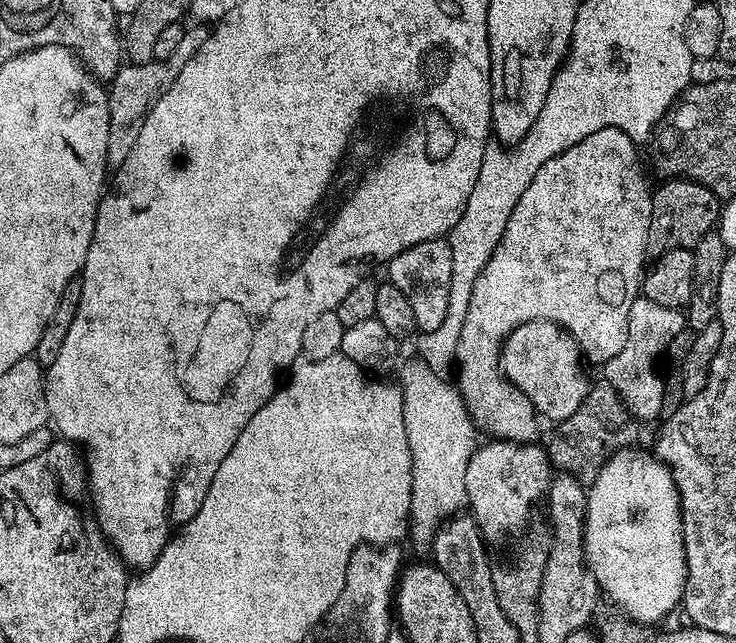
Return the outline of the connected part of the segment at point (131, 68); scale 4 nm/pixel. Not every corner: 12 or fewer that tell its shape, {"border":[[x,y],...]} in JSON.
{"border":[[189,27],[174,54],[125,63],[108,88],[109,169],[134,150],[146,114],[198,54]]}

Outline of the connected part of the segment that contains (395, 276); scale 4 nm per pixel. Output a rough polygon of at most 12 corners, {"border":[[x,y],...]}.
{"border":[[447,239],[418,242],[386,265],[420,332],[450,303]]}

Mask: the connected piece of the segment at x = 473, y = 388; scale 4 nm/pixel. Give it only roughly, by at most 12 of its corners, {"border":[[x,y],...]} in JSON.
{"border":[[617,128],[550,158],[458,338],[477,429],[536,437],[500,345],[545,320],[626,346],[653,189]]}

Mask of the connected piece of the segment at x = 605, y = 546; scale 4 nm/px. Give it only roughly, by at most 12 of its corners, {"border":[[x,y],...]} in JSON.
{"border":[[651,451],[587,485],[584,562],[641,626],[681,607],[680,495]]}

